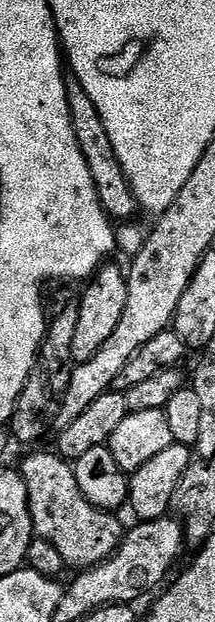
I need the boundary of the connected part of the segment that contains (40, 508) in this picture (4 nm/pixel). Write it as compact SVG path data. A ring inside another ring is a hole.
M58 452L31 453L23 461L21 474L27 488L27 502L31 505L31 518L35 537L53 543L61 551L61 559L75 571L91 569L115 553L125 536L125 525L114 512L99 509L83 497L77 483L74 464L64 461Z

